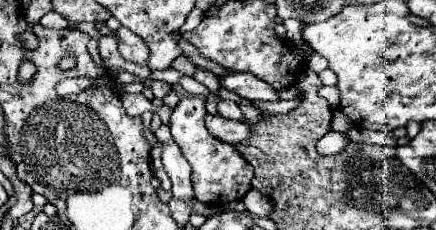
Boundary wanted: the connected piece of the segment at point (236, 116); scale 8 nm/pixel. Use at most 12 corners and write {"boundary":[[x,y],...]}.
{"boundary":[[232,100],[218,102],[218,114],[228,120],[244,120],[240,106]]}

